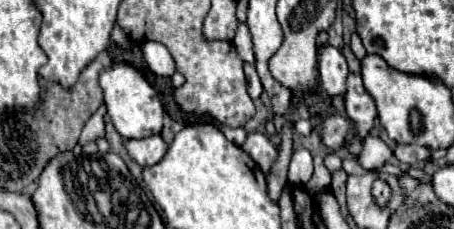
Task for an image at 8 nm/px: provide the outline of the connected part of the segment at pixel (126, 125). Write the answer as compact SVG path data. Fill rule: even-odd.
M112 61L100 71L100 87L104 91L104 103L116 131L126 139L142 139L162 131L164 107L160 103L158 91L146 81L140 69L124 61Z

